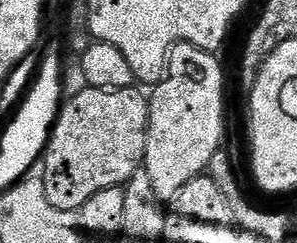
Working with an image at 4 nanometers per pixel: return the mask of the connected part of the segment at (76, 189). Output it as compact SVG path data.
M138 87L129 88L92 88L82 89L71 101L69 99L60 107L55 119L54 128L47 140L46 151L41 162L45 166L45 198L49 198L49 206L57 206L57 210L78 212L79 207L93 194L101 190L118 188L126 185L134 172L140 171L145 154L145 138L147 137L148 97L138 92Z

